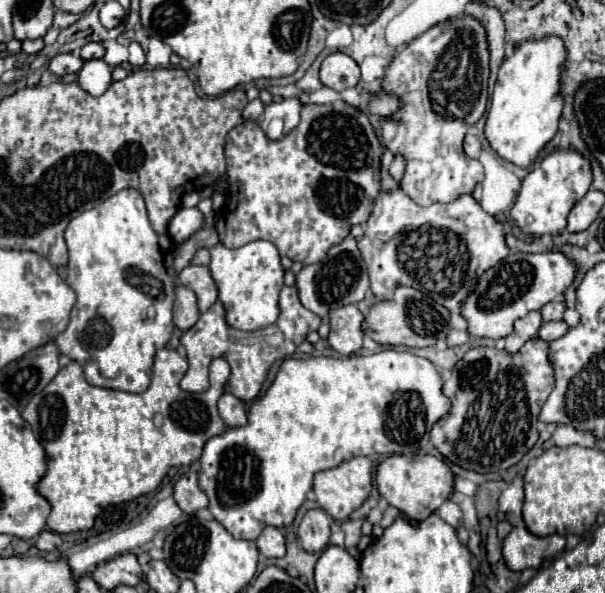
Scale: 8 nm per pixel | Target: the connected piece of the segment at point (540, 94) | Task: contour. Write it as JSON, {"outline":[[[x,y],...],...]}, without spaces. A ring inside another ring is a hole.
{"outline":[[[550,36],[546,40],[520,44],[500,66],[484,136],[492,150],[504,160],[520,168],[528,168],[534,164],[542,148],[556,136],[564,104],[560,96],[560,72],[564,60],[566,50],[562,40],[558,40],[558,36]]]}

